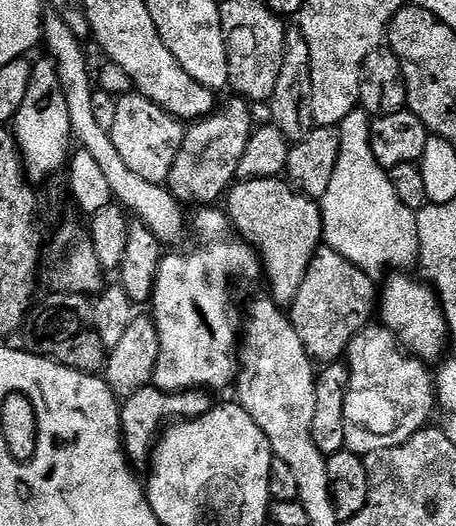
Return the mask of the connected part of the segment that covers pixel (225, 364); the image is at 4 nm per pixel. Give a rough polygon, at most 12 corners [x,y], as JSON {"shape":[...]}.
{"shape":[[199,210],[160,262],[153,384],[213,391],[238,373],[238,325],[207,267],[259,294],[259,253],[227,212]]}

